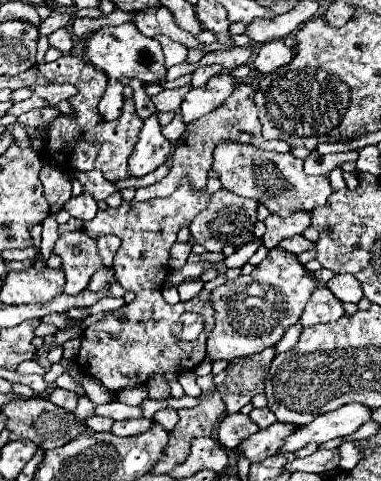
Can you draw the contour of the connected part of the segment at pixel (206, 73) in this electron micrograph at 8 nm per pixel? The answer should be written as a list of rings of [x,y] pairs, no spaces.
[[[210,64],[210,66],[200,66],[194,74],[192,74],[192,86],[198,88],[202,84],[206,84],[212,76],[220,74],[222,72],[222,66],[220,64]]]

